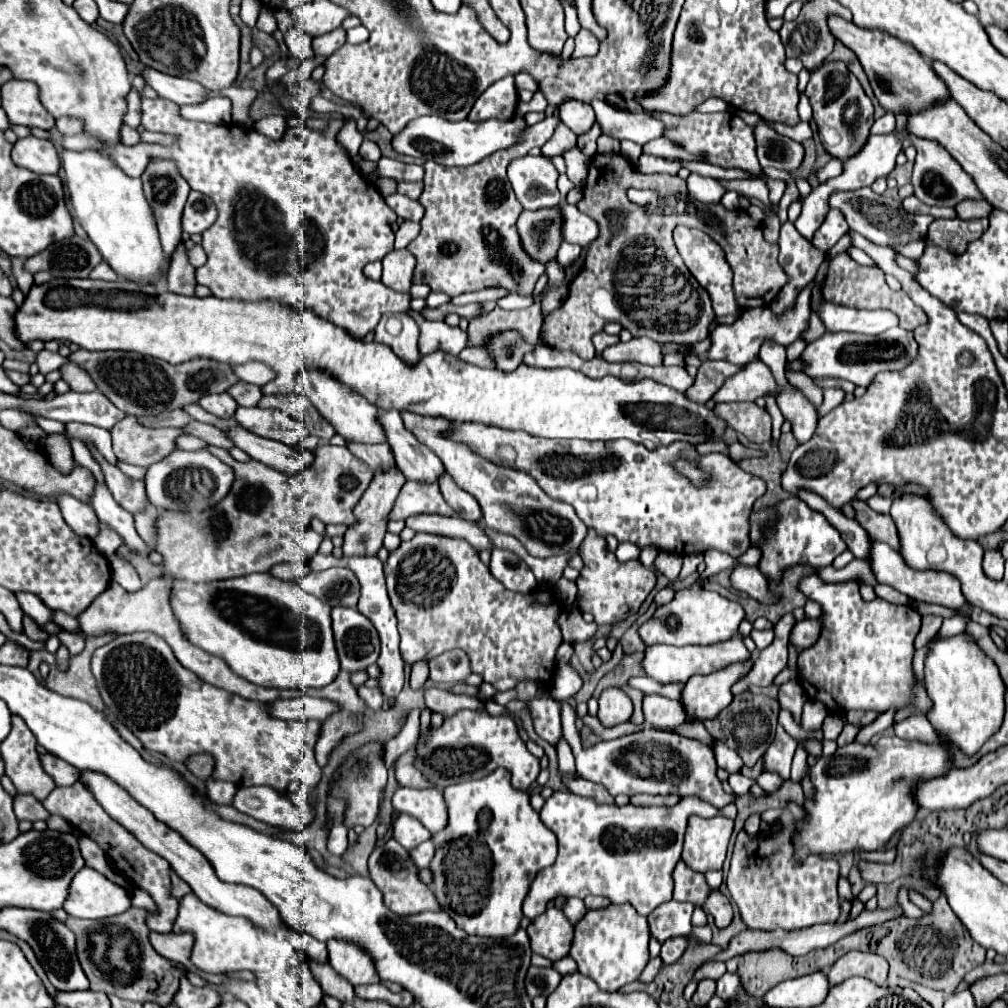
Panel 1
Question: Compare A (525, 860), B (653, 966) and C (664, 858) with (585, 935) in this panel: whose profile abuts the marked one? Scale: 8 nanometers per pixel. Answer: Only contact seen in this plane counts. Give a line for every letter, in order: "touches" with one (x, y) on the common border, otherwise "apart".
A: apart
B: touches (643, 968)
C: touches (631, 905)

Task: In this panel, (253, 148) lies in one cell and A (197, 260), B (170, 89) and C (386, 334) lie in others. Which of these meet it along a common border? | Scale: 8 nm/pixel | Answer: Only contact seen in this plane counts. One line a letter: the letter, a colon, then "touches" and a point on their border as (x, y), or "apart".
A: touches (206, 256)
B: touches (169, 100)
C: touches (391, 312)

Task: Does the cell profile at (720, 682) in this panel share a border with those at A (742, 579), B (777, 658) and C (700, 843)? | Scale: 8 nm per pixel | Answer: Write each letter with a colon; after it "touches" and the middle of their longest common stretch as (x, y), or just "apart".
A: apart
B: touches (750, 669)
C: apart

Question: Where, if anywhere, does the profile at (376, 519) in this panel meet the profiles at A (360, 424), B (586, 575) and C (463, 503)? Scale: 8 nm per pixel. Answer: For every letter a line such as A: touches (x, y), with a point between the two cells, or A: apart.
A: apart
B: apart
C: apart

